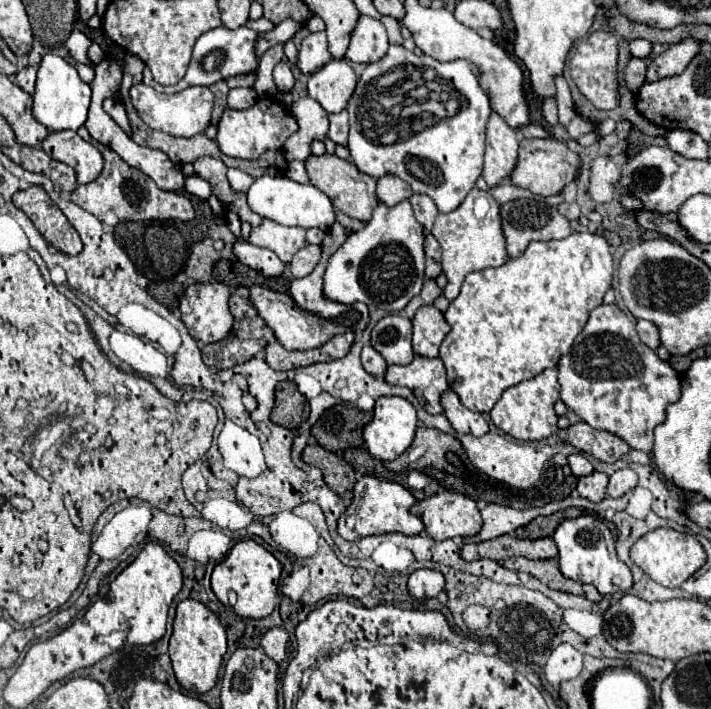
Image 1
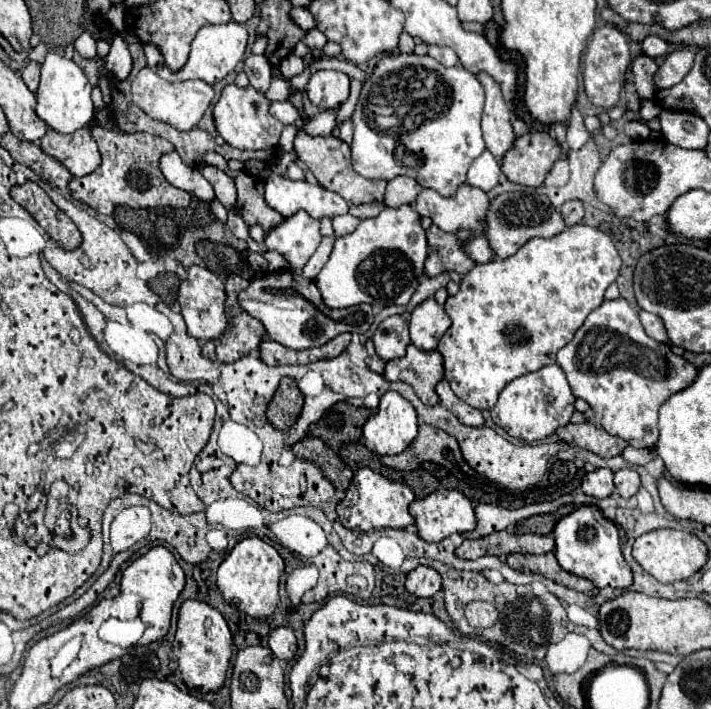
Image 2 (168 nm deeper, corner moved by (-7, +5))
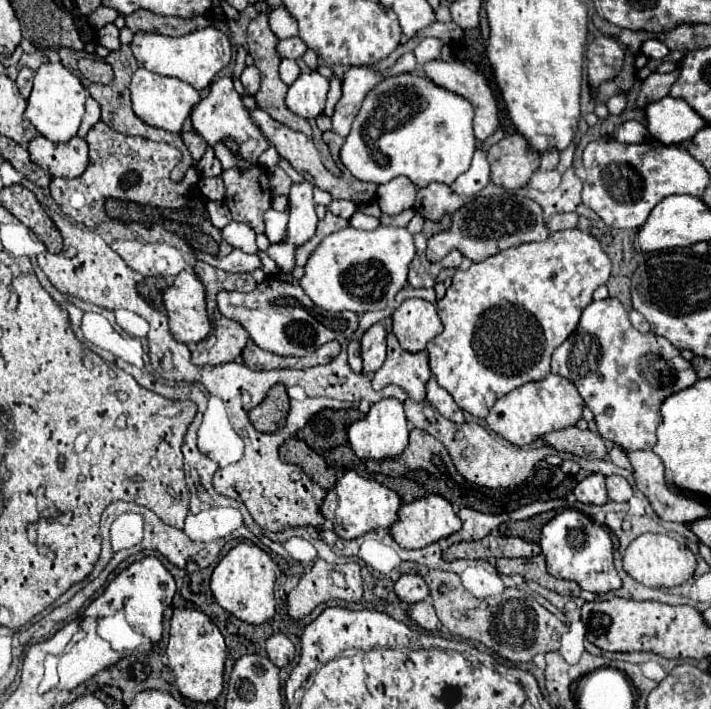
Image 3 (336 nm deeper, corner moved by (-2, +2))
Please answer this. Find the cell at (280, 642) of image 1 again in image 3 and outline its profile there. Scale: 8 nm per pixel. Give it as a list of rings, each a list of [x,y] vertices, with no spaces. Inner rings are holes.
[[[273,634],[269,640],[267,640],[267,656],[269,660],[277,666],[277,668],[283,668],[285,664],[289,664],[295,656],[295,646],[293,642],[285,636],[285,634]]]

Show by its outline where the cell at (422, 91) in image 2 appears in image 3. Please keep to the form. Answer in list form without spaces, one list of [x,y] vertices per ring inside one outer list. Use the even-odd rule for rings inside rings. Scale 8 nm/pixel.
[[[399,74],[389,76],[367,94],[359,114],[353,120],[353,128],[345,138],[345,144],[341,146],[339,158],[357,180],[387,184],[397,176],[407,176],[415,186],[423,188],[429,182],[451,184],[459,174],[467,172],[475,152],[475,142],[477,140],[473,136],[473,106],[465,98],[435,86],[425,76]]]

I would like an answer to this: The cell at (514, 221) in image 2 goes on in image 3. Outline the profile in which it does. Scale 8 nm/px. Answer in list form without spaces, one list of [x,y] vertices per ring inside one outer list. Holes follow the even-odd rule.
[[[513,192],[489,198],[475,196],[469,198],[459,210],[455,210],[455,214],[451,216],[449,230],[439,232],[427,240],[427,258],[429,262],[437,262],[445,258],[451,250],[459,250],[471,262],[481,262],[505,248],[545,240],[547,236],[549,230],[543,220],[543,210],[537,202],[523,196],[515,196]]]

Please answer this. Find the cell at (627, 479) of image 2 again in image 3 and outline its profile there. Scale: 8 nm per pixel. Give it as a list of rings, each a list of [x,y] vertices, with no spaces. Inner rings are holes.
[[[607,476],[607,496],[615,502],[627,502],[633,496],[633,490],[623,476]]]

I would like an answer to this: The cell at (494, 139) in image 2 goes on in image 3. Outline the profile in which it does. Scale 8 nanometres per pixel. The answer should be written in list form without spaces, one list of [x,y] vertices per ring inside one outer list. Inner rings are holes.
[[[429,60],[429,62],[425,62],[425,66],[423,66],[423,74],[427,74],[427,78],[431,78],[431,82],[435,82],[437,86],[443,86],[445,90],[451,90],[453,94],[459,94],[459,96],[467,98],[467,100],[473,104],[473,108],[475,108],[475,118],[473,118],[475,138],[479,138],[479,140],[483,142],[483,140],[487,140],[487,138],[497,130],[497,126],[499,126],[497,102],[495,102],[495,96],[493,96],[493,92],[491,92],[491,88],[489,88],[487,80],[485,80],[479,72],[475,72],[475,70],[471,70],[471,68],[467,68],[465,64],[455,62],[455,60],[453,60],[453,62]]]

